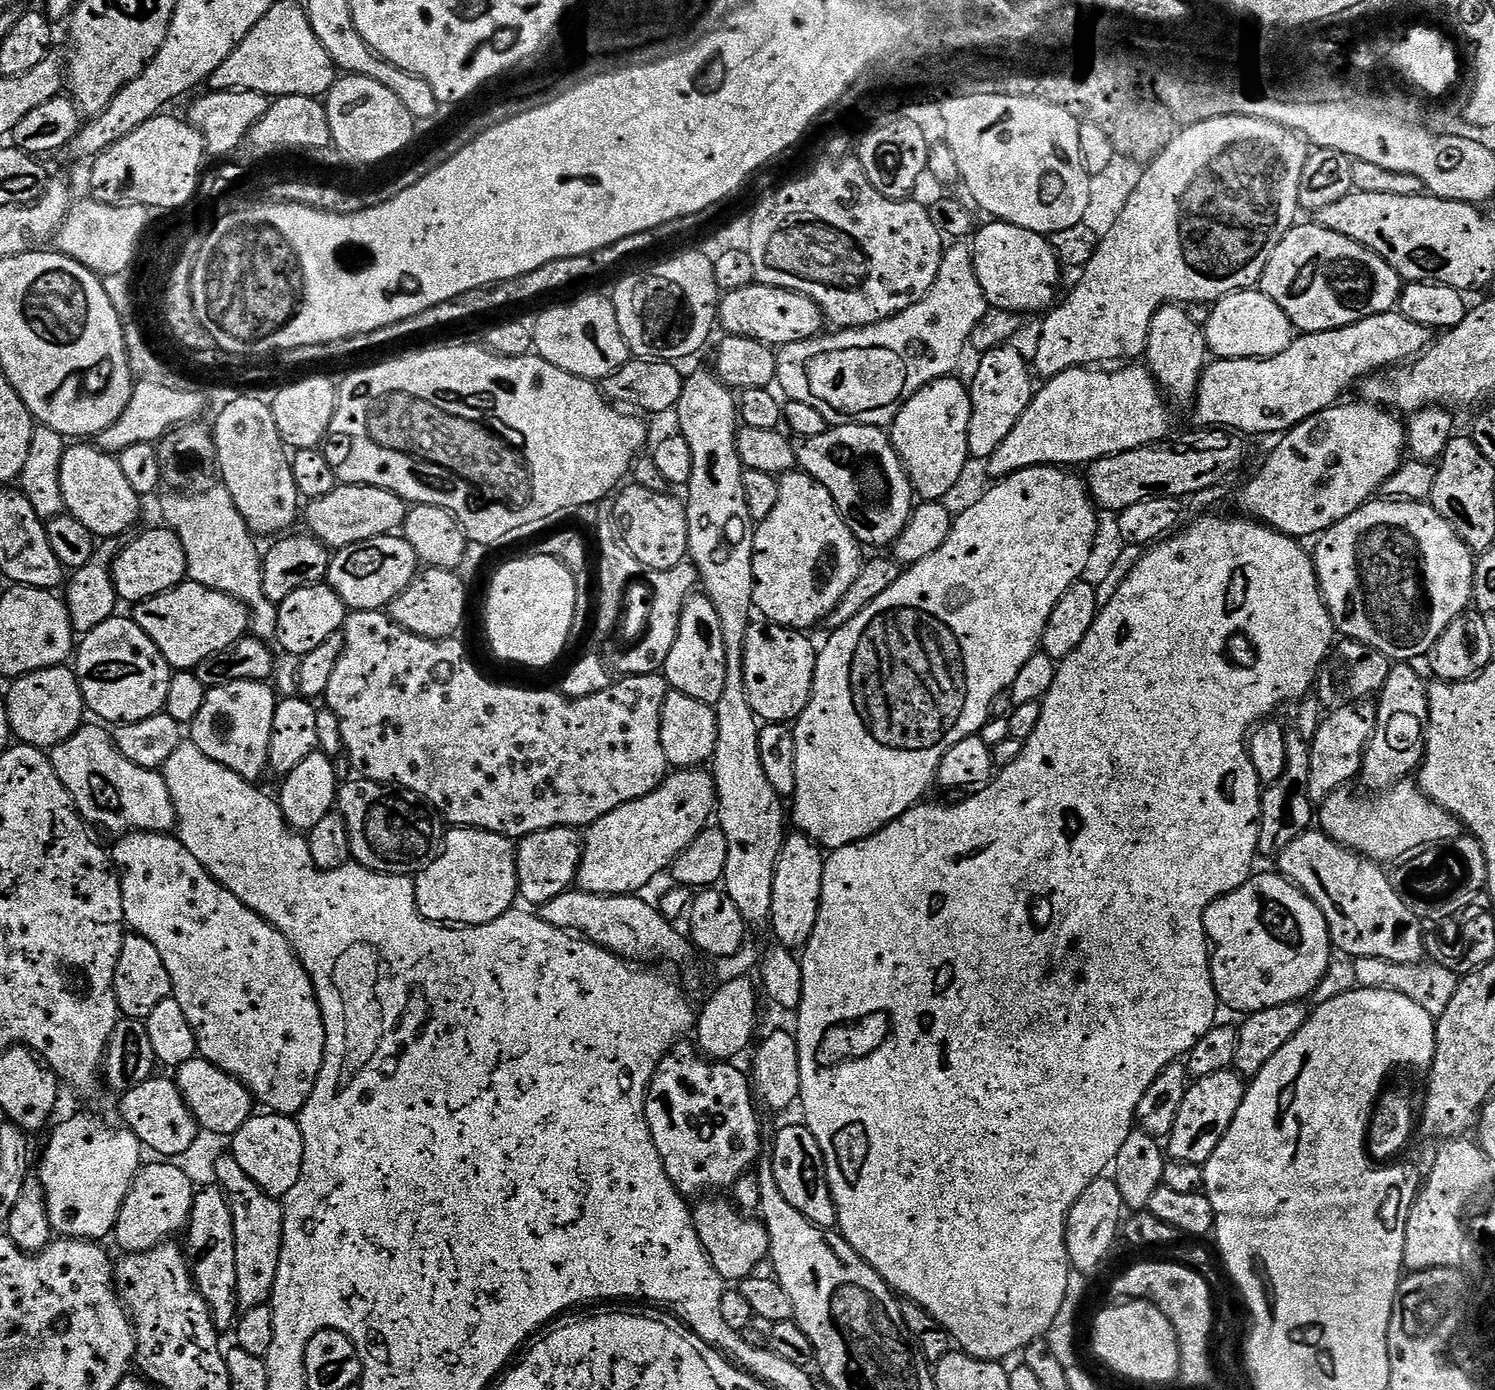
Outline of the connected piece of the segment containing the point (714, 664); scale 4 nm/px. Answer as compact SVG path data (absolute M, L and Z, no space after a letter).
M693 594L688 597L678 626L678 638L674 638L674 646L666 658L662 675L669 689L690 694L690 698L698 698L698 702L715 706L718 698L722 698L722 686L726 686L726 646L722 642L722 626L714 610L714 602L710 602L707 596Z

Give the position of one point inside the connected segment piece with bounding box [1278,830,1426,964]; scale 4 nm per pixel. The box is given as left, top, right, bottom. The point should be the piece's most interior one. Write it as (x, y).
(1366, 917)

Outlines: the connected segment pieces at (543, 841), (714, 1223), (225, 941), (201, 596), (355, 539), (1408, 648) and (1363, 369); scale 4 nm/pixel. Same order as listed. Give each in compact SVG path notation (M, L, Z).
M551 828L538 830L529 836L519 837L516 844L516 869L518 870L518 893L521 901L539 906L558 898L576 884L580 859L584 853L582 836L575 828Z
M704 1198L699 1201L700 1205L692 1208L692 1221L698 1230L698 1238L718 1274L726 1282L739 1282L745 1280L747 1276L753 1275L760 1263L769 1259L768 1255L768 1231L764 1229L763 1223L759 1219L749 1218L745 1213L736 1207L731 1199L712 1200L716 1198Z
M130 832L117 840L110 855L120 874L124 923L162 954L166 974L172 979L171 999L182 1006L182 1014L194 1030L197 1053L242 1081L269 1113L295 1117L318 1082L326 1054L322 1010L300 957L270 921L234 898L175 835Z
M189 579L162 594L140 601L134 608L136 624L158 646L162 658L174 670L195 670L206 658L234 646L250 632L250 613L246 604L230 594L207 588Z
M340 484L333 492L326 494L326 498L318 498L307 505L307 531L327 544L329 549L339 550L403 529L408 509L409 505L401 496L385 488L371 488L365 484Z
M1373 498L1329 528L1315 544L1316 576L1337 633L1386 654L1393 662L1427 657L1446 626L1469 611L1472 604L1474 553L1431 503Z
M1393 310L1362 318L1357 324L1342 326L1341 329L1297 335L1290 342L1290 346L1282 350L1282 354L1274 354L1264 360L1213 359L1205 367L1200 376L1200 384L1196 387L1194 409L1196 408L1196 420L1200 423L1197 425L1215 426L1217 429L1231 430L1236 434L1253 432L1256 436L1264 436L1267 432L1276 432L1275 434L1289 432L1306 418L1333 407L1352 383L1353 387L1361 378L1370 376L1377 370L1400 366L1411 361L1421 355L1433 340L1433 329L1412 322L1399 310Z

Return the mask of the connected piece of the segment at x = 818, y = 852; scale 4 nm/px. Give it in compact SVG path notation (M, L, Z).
M803 834L785 835L774 870L774 902L770 917L770 929L772 928L776 935L774 940L777 945L800 950L808 943L810 934L814 934L822 898L822 870L825 859L820 845L814 843L810 837Z

